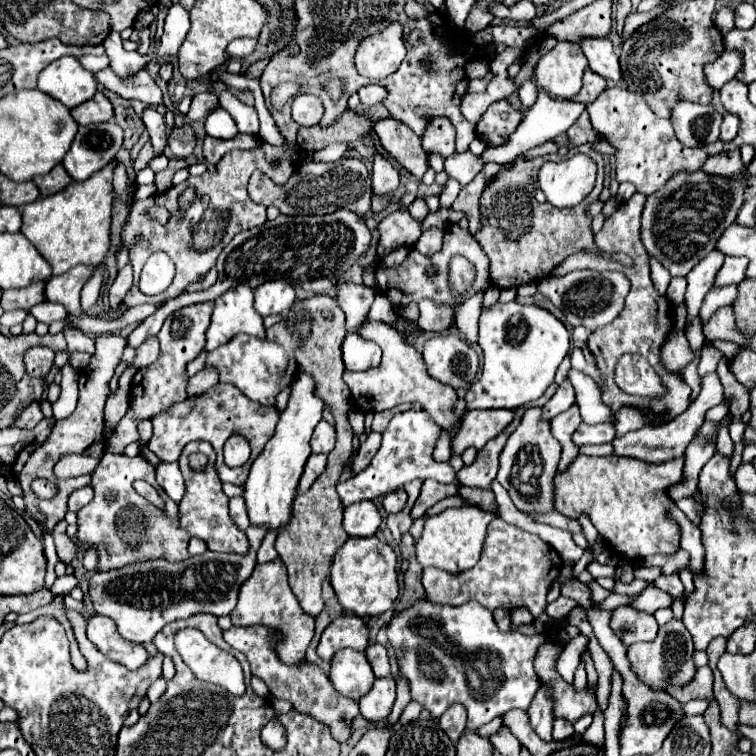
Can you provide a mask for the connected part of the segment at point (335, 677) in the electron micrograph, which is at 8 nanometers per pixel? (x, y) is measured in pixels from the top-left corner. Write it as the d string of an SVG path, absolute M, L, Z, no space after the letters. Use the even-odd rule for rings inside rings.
M352 648L336 652L330 662L330 682L342 696L360 700L374 682L374 674L366 660L366 654Z

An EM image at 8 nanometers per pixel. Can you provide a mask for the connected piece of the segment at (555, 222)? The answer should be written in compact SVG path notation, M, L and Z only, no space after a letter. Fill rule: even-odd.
M584 144L584 154L594 158L598 164L598 180L594 192L590 192L578 206L558 210L552 204L540 204L536 200L538 190L538 170L542 160L526 160L516 158L512 166L502 166L500 174L494 176L482 196L480 196L480 214L482 228L474 234L478 244L484 248L490 258L490 278L498 288L518 288L522 284L538 284L552 274L562 262L574 252L594 250L594 238L590 230L590 220L586 218L586 206L598 200L604 182L604 158L600 152L592 148L592 144Z

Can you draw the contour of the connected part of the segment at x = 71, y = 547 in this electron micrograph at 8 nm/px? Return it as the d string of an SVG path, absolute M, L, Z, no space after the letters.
M60 520L54 528L54 544L56 544L56 552L58 552L58 558L64 562L64 564L70 564L74 558L76 558L76 552L78 552L78 542L72 540L68 534L66 534L66 528L68 528L68 522L66 520Z

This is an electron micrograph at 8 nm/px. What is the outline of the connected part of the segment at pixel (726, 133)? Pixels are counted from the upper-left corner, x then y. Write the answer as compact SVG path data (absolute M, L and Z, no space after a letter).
M726 114L720 128L720 140L730 142L736 138L736 134L738 134L738 118L734 114Z

